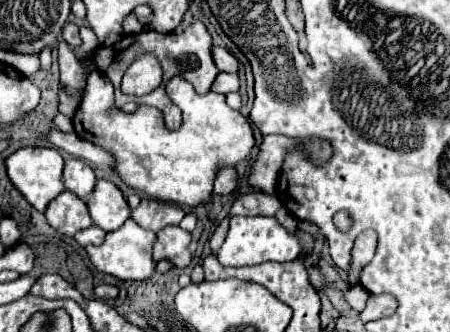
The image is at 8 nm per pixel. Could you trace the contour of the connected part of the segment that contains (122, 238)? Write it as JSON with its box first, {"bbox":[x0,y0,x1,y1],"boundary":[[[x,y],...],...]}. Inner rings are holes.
{"bbox":[86,218,156,280],"boundary":[[[128,218],[122,228],[106,234],[104,244],[100,246],[86,246],[86,252],[92,264],[106,274],[112,274],[120,280],[146,280],[156,270],[156,260],[152,258],[152,246],[156,242],[156,232],[144,230],[132,218]]]}

